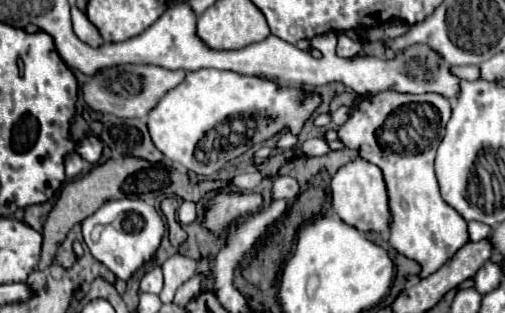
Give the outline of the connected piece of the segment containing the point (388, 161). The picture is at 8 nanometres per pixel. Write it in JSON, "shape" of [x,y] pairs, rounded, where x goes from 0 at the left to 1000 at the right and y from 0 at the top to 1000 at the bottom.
{"shape":[[[782,291],[715,310],[683,399],[671,406],[671,450],[758,546],[770,623],[770,776],[774,789],[822,827],[834,847],[834,885],[861,872],[889,821],[929,770],[925,706],[889,661],[873,617],[857,546],[861,482],[877,444],[877,406],[893,374],[893,329],[865,304],[798,304]]]}

